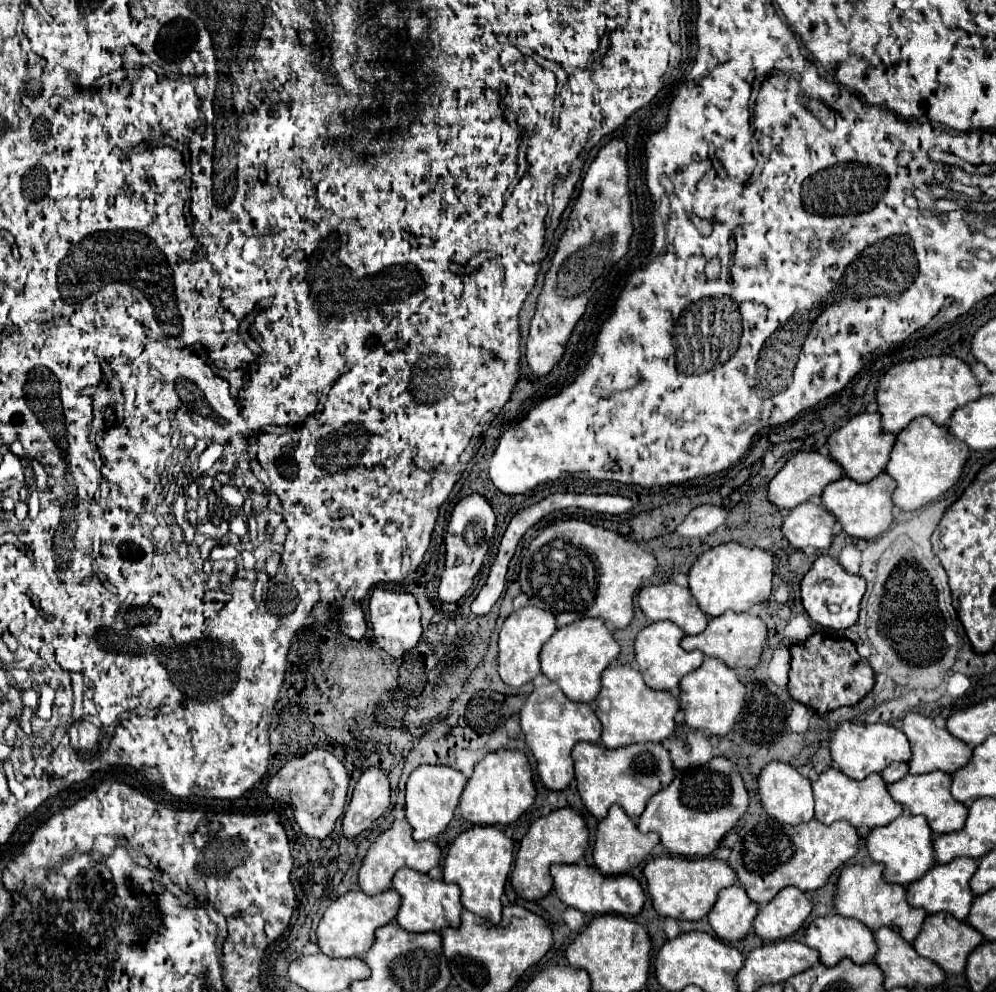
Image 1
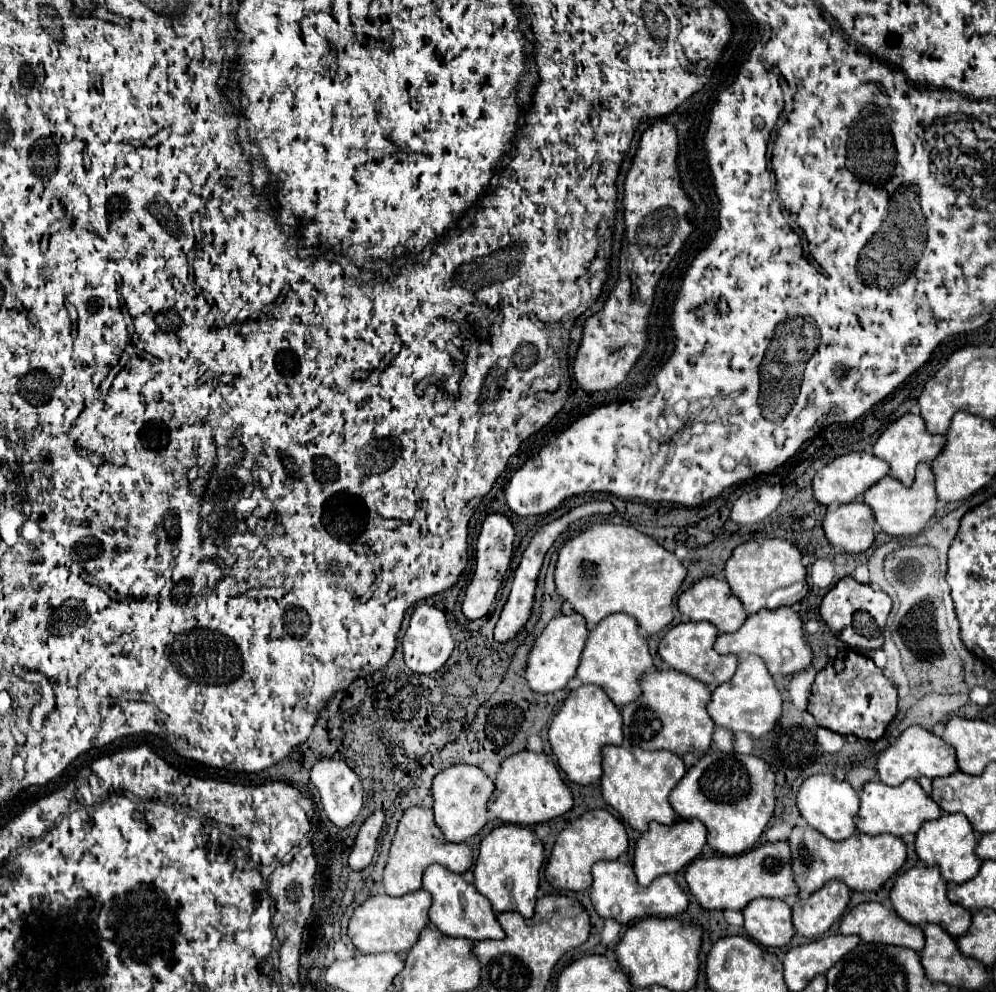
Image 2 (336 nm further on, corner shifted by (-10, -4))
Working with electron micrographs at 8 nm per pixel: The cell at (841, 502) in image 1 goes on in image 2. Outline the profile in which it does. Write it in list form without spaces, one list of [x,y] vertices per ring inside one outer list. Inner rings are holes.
[[[919,463],[917,467],[917,477],[911,487],[903,487],[897,479],[891,475],[883,477],[877,481],[873,487],[869,487],[863,493],[863,501],[873,509],[875,521],[879,529],[891,537],[897,535],[913,535],[919,533],[927,521],[935,515],[937,509],[937,499],[935,499],[935,485],[933,485],[933,475],[931,475],[931,465],[929,463]]]

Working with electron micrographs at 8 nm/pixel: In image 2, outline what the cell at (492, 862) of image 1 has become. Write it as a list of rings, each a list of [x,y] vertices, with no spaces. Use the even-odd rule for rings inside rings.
[[[501,825],[481,839],[473,865],[475,889],[483,893],[495,913],[517,911],[523,917],[533,915],[535,893],[539,887],[539,869],[543,865],[543,845],[537,835],[521,825]]]

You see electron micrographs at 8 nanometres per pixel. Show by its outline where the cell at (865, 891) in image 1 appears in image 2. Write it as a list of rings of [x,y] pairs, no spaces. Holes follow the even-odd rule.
[[[915,865],[909,871],[897,875],[891,891],[889,891],[889,901],[893,905],[893,911],[907,923],[911,925],[927,925],[927,923],[935,923],[941,929],[945,929],[953,939],[959,939],[967,927],[971,925],[971,911],[961,907],[961,905],[953,905],[947,895],[945,895],[945,881],[939,875],[937,867],[927,867],[927,865]]]

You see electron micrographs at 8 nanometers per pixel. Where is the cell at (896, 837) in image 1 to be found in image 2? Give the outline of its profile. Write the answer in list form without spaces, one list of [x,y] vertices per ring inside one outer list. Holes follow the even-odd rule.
[[[943,813],[939,819],[935,821],[925,821],[917,835],[915,835],[915,851],[917,857],[931,865],[931,867],[939,867],[941,877],[947,883],[963,883],[967,879],[971,879],[975,875],[975,871],[979,869],[979,857],[975,855],[975,831],[971,827],[971,823],[967,821],[965,815],[961,813]]]

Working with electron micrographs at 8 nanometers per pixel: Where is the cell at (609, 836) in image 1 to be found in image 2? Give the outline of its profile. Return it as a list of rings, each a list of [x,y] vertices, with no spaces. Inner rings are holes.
[[[655,821],[649,823],[649,829],[641,835],[641,839],[635,845],[635,857],[633,857],[633,871],[637,877],[637,883],[641,887],[647,887],[655,877],[677,873],[685,865],[689,865],[703,849],[707,837],[707,829],[699,821],[677,821],[673,825],[659,825]]]

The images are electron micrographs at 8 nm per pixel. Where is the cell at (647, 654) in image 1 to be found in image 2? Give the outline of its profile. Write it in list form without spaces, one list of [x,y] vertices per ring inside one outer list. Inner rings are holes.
[[[707,621],[679,623],[679,625],[671,627],[665,633],[665,637],[661,639],[659,655],[671,669],[685,673],[685,675],[691,675],[693,679],[705,683],[709,689],[715,689],[717,685],[731,679],[731,675],[735,673],[735,667],[737,667],[737,655],[719,655],[713,649],[715,637],[717,637],[717,629]]]

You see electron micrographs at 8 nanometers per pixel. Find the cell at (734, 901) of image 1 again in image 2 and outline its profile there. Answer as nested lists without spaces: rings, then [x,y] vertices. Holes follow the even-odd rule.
[[[755,899],[743,909],[747,935],[763,947],[783,947],[793,937],[791,909],[781,899]]]

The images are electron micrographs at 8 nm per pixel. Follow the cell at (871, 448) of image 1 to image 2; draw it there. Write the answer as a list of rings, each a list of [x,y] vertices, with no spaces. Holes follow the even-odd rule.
[[[907,413],[901,419],[887,425],[887,429],[879,435],[879,439],[873,445],[873,455],[883,459],[891,467],[891,475],[895,479],[899,479],[899,483],[903,483],[905,487],[911,487],[911,483],[915,479],[915,467],[923,461],[931,463],[941,453],[943,445],[945,445],[945,435],[927,433],[923,417]]]

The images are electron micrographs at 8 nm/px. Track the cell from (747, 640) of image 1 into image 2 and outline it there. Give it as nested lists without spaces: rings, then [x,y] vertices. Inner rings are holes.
[[[781,607],[781,609],[763,609],[755,615],[749,615],[745,619],[745,623],[735,631],[735,633],[719,633],[717,641],[715,641],[715,651],[719,651],[721,655],[733,653],[737,657],[745,657],[745,655],[759,655],[769,673],[777,675],[795,675],[799,671],[803,671],[805,667],[809,667],[813,653],[811,647],[805,643],[803,639],[803,623],[797,611],[793,611],[791,607]]]

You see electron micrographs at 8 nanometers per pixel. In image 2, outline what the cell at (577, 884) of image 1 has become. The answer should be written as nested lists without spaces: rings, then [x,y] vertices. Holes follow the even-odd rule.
[[[599,861],[593,865],[591,875],[593,885],[589,887],[589,897],[595,911],[603,919],[615,919],[627,925],[643,917],[673,917],[687,909],[687,895],[669,875],[657,877],[649,887],[639,887],[635,883],[635,873],[631,871],[631,865],[619,861]]]

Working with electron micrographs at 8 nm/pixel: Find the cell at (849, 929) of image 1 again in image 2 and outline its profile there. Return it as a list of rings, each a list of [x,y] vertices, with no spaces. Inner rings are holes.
[[[861,903],[843,915],[839,923],[841,935],[859,935],[865,943],[899,945],[913,951],[923,949],[921,927],[909,925],[895,915],[895,911],[883,907],[881,903]]]

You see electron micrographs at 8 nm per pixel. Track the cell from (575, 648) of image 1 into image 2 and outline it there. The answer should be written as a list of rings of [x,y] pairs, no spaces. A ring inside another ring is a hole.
[[[609,615],[603,623],[597,623],[597,627],[589,631],[581,663],[577,667],[577,677],[583,683],[599,685],[617,707],[625,707],[639,697],[639,677],[649,667],[653,667],[653,659],[635,619],[629,615]]]

